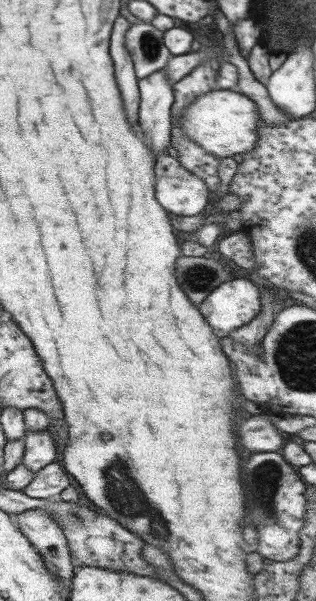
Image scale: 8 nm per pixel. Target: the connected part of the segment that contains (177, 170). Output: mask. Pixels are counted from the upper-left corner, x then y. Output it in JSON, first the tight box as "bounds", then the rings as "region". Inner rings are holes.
{"bounds":[156,153,208,215],"region":[[[169,153],[156,158],[158,199],[173,214],[198,215],[208,205],[208,185]]]}

